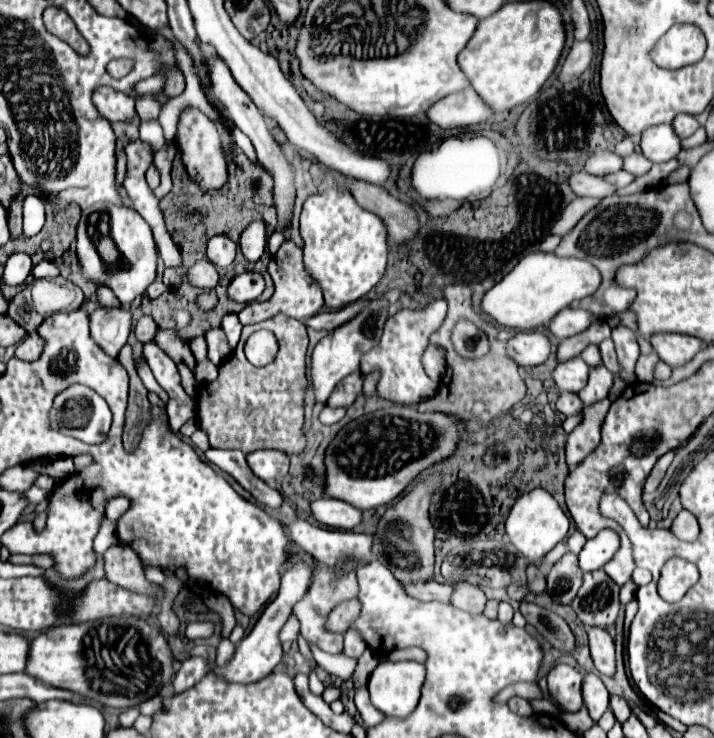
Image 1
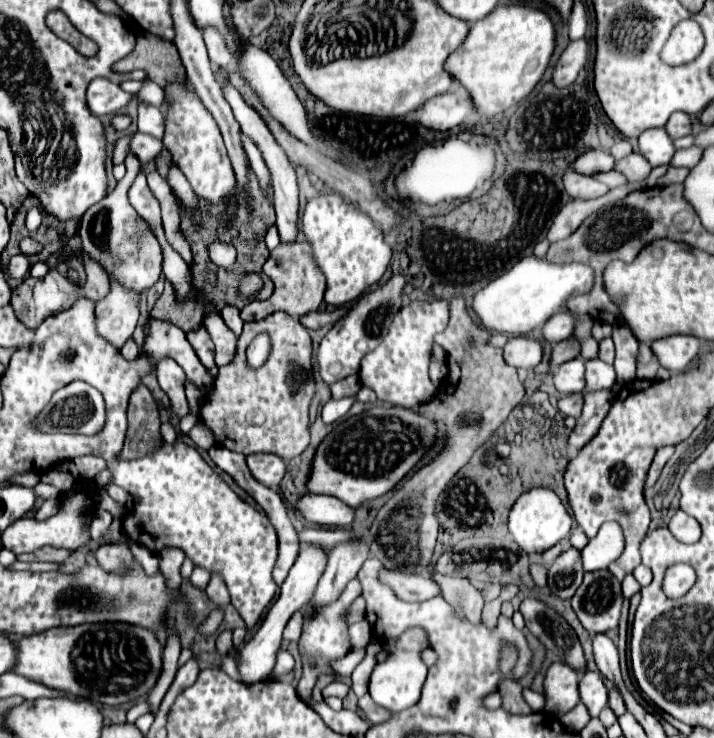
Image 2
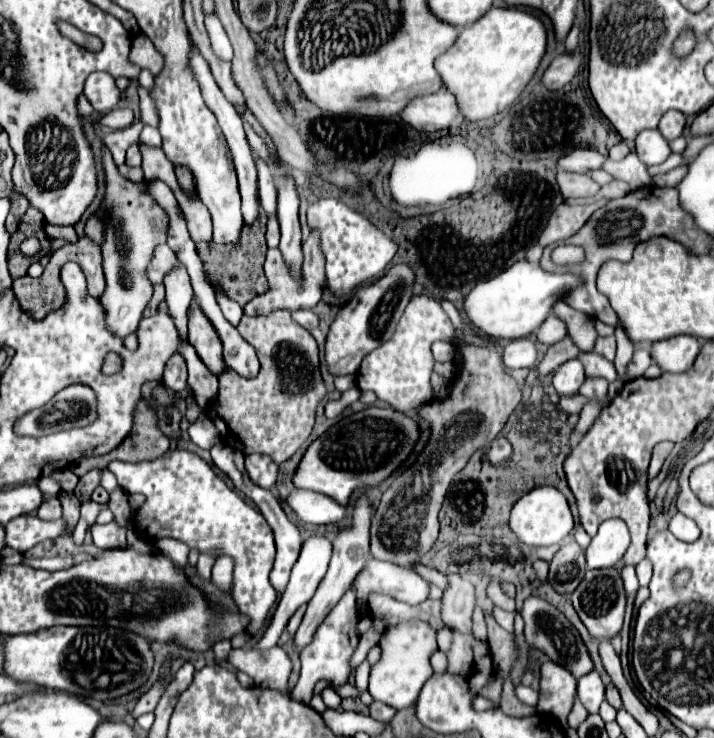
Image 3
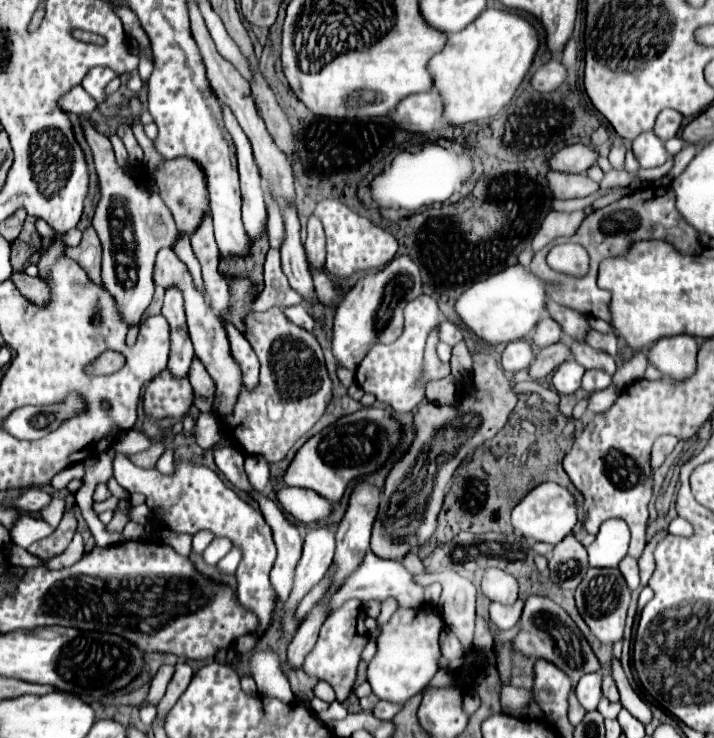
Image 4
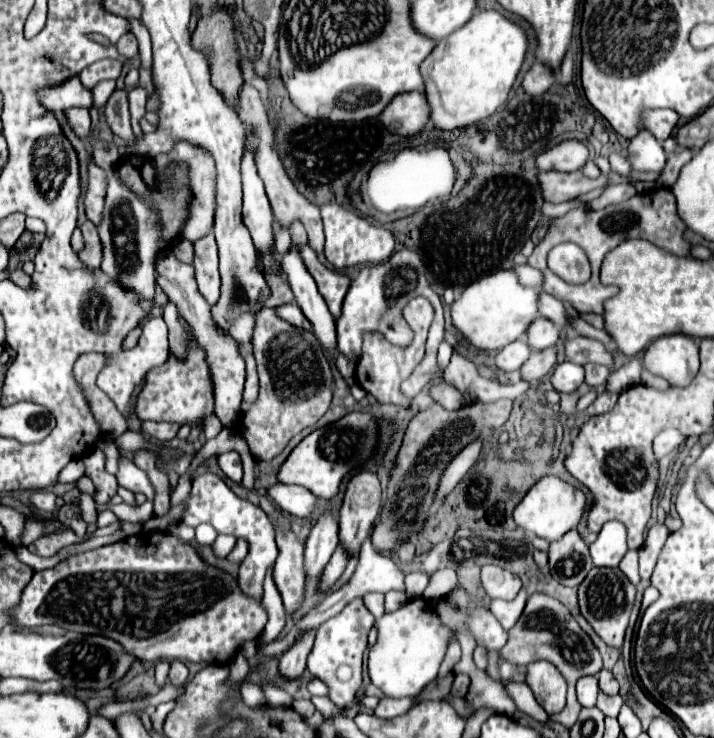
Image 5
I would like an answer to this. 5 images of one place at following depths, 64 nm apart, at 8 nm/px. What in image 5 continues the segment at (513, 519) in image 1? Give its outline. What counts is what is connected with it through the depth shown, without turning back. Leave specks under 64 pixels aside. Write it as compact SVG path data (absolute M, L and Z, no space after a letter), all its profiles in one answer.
M544 476L528 490L528 494L516 506L514 520L520 528L552 542L562 538L568 530L576 528L584 510L586 510L586 494L582 490L578 494L578 490L572 484L560 480L558 476Z

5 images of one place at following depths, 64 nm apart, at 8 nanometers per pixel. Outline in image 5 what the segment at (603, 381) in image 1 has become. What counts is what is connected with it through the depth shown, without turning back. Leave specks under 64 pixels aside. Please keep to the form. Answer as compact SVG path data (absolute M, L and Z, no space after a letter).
M576 336L576 338L566 338L564 342L564 352L566 358L574 364L586 364L586 362L596 362L604 366L612 366L612 354L606 350L606 346L600 340Z

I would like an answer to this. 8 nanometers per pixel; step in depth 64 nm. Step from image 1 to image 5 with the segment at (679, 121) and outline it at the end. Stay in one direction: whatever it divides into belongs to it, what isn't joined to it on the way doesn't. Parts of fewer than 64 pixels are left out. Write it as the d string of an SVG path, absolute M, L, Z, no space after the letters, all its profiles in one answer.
M644 110L640 114L642 130L652 132L658 140L666 140L678 124L678 114L672 110Z

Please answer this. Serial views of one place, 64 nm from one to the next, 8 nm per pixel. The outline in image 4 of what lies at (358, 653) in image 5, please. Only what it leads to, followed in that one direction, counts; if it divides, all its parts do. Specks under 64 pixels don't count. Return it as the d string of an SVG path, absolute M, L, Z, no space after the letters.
M348 600L340 610L330 614L326 622L320 628L320 636L312 652L306 656L304 672L308 672L314 678L326 680L336 694L336 702L346 702L354 690L356 674L358 674L358 662L360 654L368 642L368 630L362 622L362 602L360 600Z

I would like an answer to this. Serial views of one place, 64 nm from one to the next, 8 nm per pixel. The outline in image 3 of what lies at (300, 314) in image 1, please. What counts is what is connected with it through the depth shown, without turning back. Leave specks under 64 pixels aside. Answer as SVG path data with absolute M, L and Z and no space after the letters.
M322 250L320 254L314 252L314 256L304 256L304 260L308 262L318 262L320 264L302 264L302 280L292 280L292 276L288 276L288 268L284 268L284 264L280 264L282 268L278 268L278 264L264 264L264 272L266 272L266 278L268 278L268 292L250 300L246 306L244 306L244 314L248 316L260 316L260 314L268 314L272 310L304 310L304 308L314 308L320 298L322 298L322 288L326 284L326 274L324 274L324 256L322 256Z

